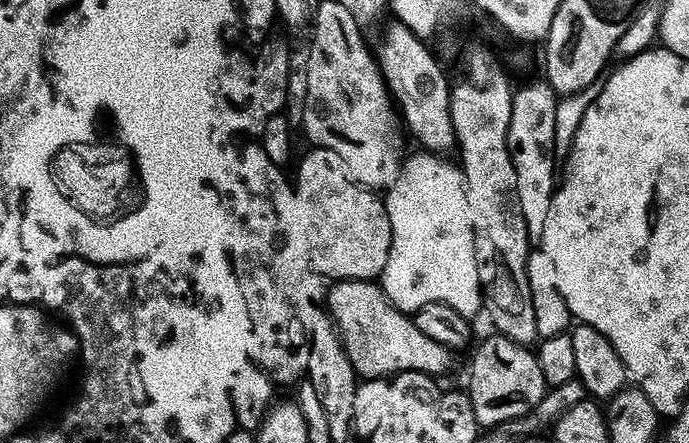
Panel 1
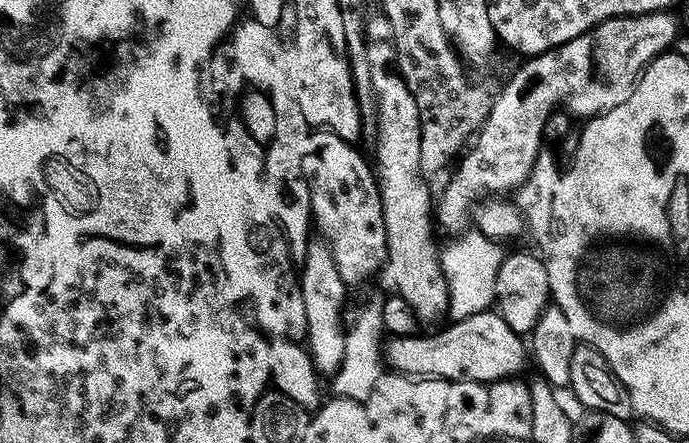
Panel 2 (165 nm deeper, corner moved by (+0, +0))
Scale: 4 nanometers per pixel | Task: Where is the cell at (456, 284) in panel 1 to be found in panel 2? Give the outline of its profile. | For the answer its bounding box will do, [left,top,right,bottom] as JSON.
[439,230,505,320]

